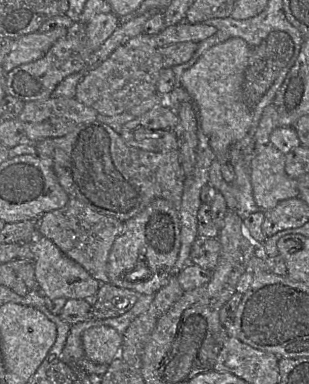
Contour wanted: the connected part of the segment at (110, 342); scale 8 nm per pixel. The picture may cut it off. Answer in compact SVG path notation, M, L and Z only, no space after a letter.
M110 326L87 329L82 334L85 357L96 364L109 365L118 355L123 336Z

